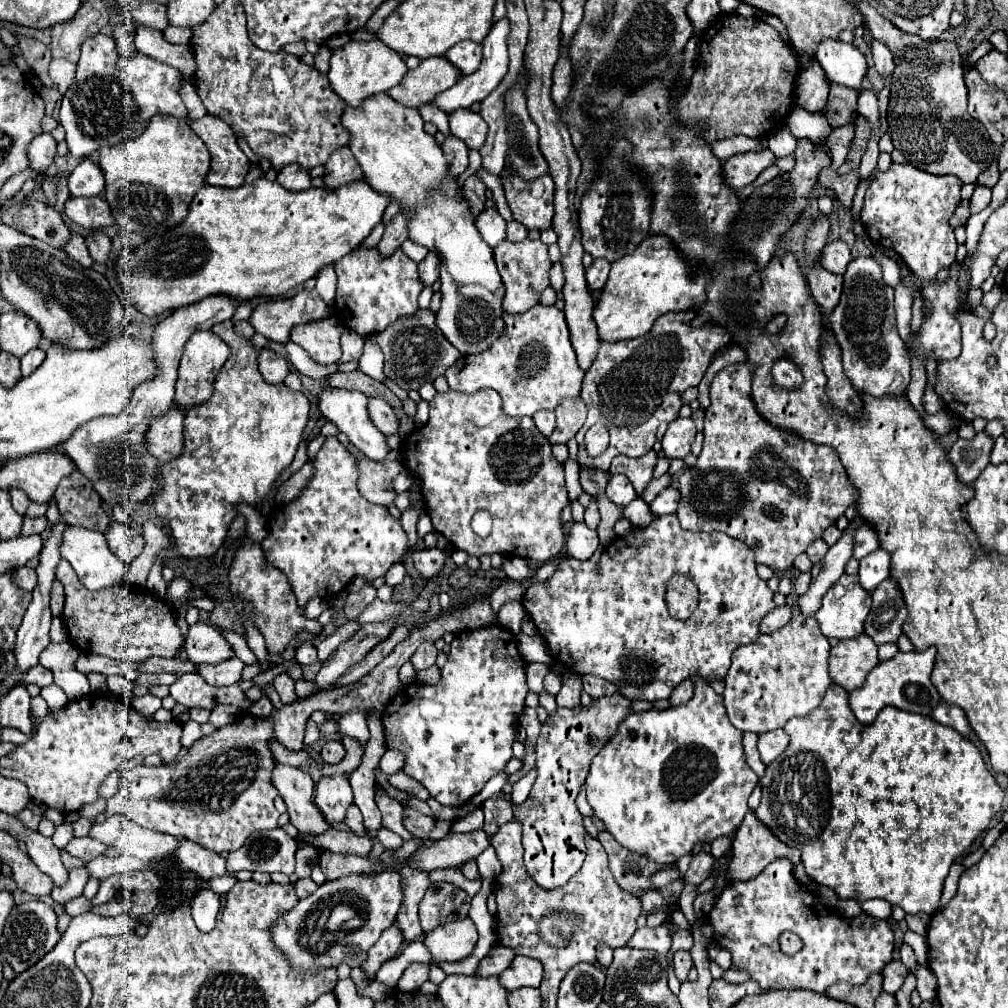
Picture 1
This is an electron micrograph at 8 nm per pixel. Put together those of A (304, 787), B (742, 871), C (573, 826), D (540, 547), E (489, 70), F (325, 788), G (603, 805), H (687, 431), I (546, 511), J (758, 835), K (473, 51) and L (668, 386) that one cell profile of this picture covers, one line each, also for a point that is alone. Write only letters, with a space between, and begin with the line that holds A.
A
B J
C
D I
E
F
G
H
K
L

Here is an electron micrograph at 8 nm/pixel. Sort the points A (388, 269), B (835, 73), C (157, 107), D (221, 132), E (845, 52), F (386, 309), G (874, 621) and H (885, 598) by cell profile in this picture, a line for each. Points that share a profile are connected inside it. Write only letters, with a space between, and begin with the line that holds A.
A F
B E
C
D
G H

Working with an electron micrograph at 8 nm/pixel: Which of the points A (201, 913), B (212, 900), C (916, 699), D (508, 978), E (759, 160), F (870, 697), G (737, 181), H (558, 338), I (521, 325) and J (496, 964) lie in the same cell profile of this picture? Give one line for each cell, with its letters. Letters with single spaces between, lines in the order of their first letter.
A B
C F
D
E G
H I
J

